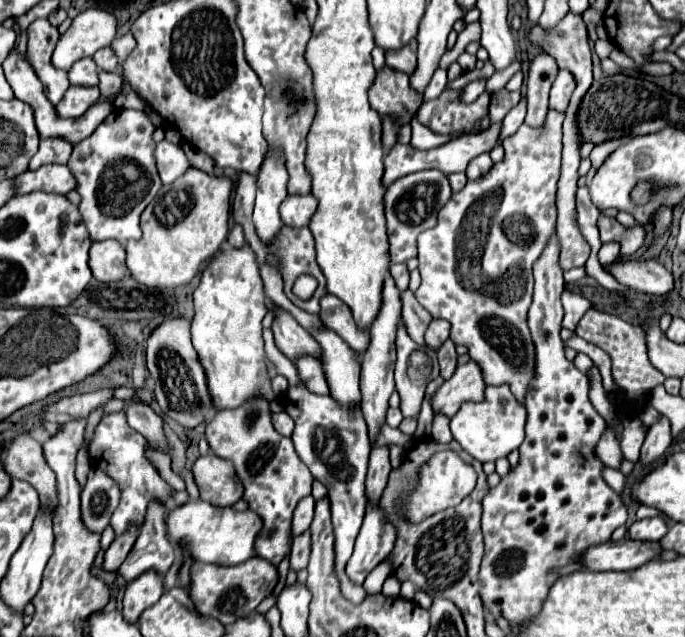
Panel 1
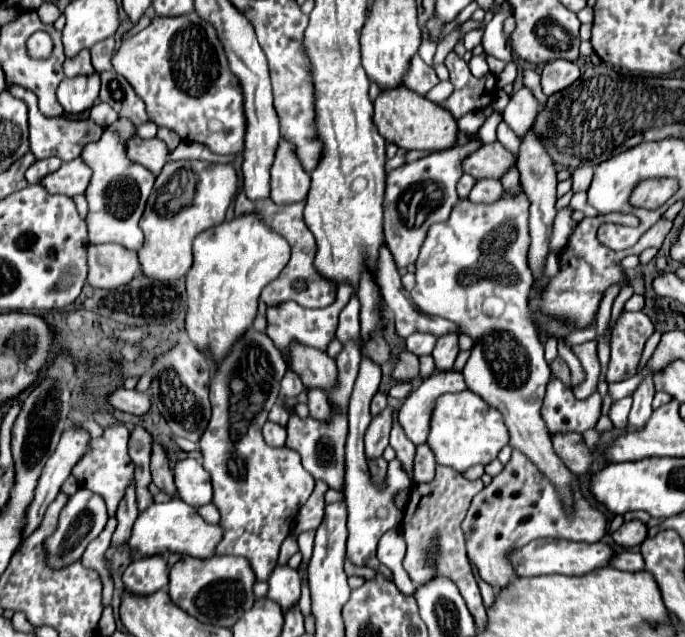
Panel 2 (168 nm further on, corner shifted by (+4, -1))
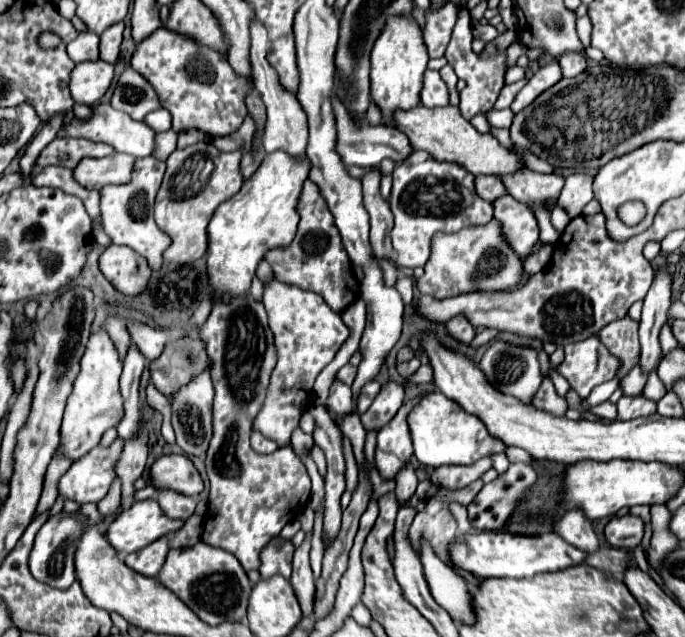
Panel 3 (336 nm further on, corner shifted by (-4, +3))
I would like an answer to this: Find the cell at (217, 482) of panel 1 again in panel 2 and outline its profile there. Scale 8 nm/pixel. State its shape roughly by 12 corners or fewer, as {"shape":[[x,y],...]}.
{"shape":[[196,459],[172,467],[178,497],[200,507],[212,501],[212,485]]}

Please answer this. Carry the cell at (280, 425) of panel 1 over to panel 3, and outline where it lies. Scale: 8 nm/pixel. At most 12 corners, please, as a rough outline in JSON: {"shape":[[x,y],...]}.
{"shape":[[252,433],[256,453],[274,453],[278,447],[262,433]]}

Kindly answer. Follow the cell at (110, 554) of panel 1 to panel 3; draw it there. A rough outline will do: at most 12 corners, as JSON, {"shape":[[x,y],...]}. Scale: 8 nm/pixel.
{"shape":[[148,435],[126,441],[116,465],[122,509],[130,509],[136,479],[146,469]]}

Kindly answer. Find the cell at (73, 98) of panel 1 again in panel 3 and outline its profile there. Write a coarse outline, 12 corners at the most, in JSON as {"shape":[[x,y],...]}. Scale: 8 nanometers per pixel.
{"shape":[[86,61],[70,73],[70,93],[96,105],[114,79],[114,65]]}

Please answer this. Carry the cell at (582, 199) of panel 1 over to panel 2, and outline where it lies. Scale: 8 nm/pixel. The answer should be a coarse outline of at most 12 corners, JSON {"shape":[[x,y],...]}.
{"shape":[[564,209],[554,219],[550,239],[552,251],[558,251],[570,239],[574,227],[572,209]]}

